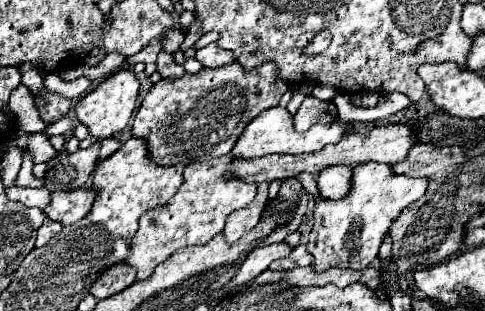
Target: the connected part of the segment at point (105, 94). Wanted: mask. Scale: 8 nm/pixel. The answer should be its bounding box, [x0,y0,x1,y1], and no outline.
[75,69,139,139]

